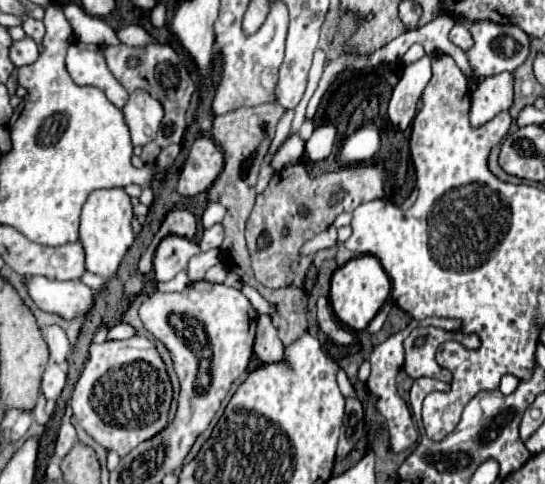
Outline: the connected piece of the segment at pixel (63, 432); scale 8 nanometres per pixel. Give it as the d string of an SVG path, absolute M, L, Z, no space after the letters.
M64 421L58 429L58 439L56 439L56 457L64 457L74 445L78 443L76 429L70 421Z

